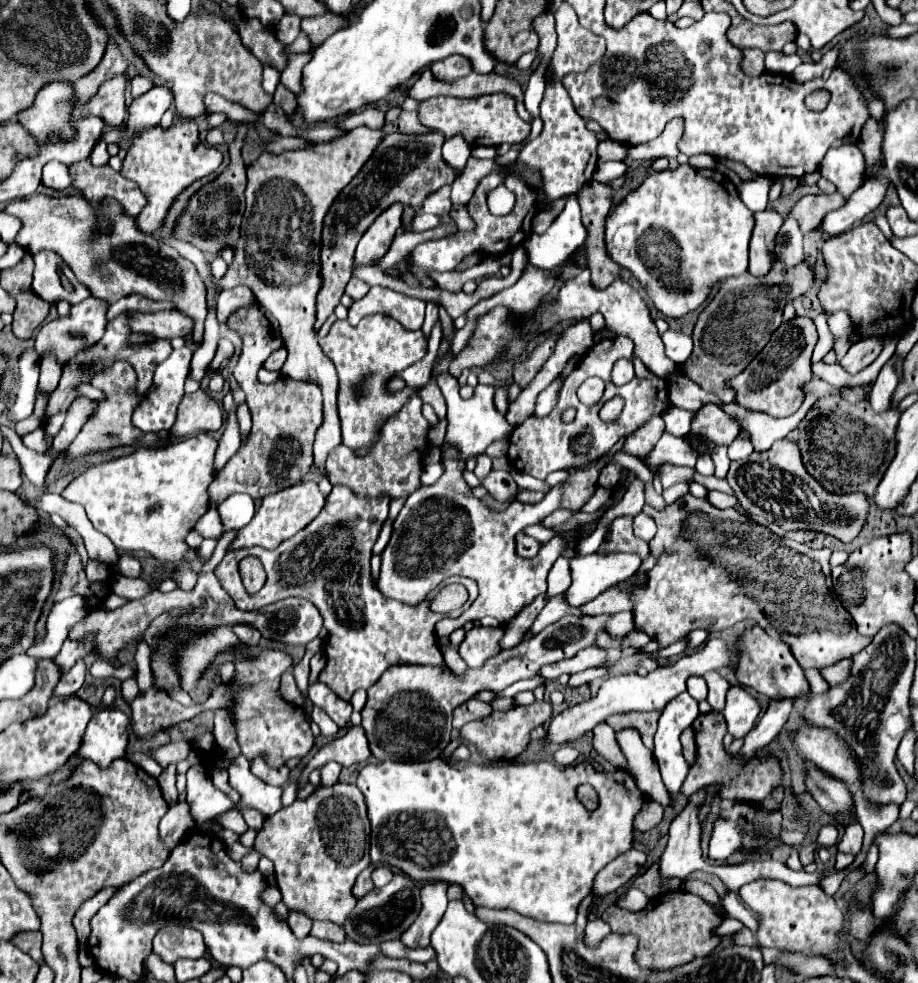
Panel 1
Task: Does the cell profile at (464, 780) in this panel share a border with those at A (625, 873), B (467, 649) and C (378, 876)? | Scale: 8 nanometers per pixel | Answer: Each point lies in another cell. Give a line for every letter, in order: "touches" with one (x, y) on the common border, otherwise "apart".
A: touches (609, 863)
B: apart
C: touches (386, 865)

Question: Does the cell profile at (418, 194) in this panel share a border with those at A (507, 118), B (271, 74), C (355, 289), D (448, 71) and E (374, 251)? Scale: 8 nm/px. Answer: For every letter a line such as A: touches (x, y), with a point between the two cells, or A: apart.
A: touches (441, 133)
B: apart
C: touches (346, 284)
D: apart
E: touches (370, 225)

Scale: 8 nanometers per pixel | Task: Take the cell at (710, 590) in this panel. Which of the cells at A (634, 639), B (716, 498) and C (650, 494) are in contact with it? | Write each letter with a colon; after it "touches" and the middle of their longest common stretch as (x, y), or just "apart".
A: touches (643, 632)
B: touches (719, 507)
C: touches (654, 507)

